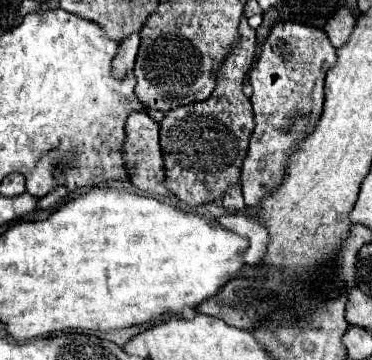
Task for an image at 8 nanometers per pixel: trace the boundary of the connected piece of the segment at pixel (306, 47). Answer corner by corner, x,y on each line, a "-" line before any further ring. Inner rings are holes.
277,22
271,28
257,66
249,74
253,86
251,104
255,130
241,168
241,188
247,208
257,206
269,190
275,190
281,184
285,172
283,166
287,164
291,150
317,126
325,98
325,72
335,64
335,60
335,48
323,30
299,22

